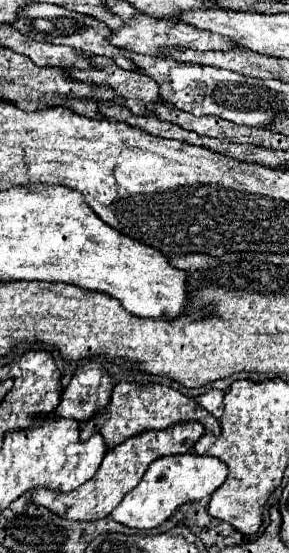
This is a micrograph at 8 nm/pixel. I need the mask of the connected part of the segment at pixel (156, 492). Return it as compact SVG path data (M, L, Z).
M184 453L184 455L166 455L164 459L156 459L152 467L144 473L140 483L120 501L120 505L110 513L122 525L136 529L154 529L162 521L166 521L176 507L188 501L208 499L224 481L226 481L226 463L208 455Z

